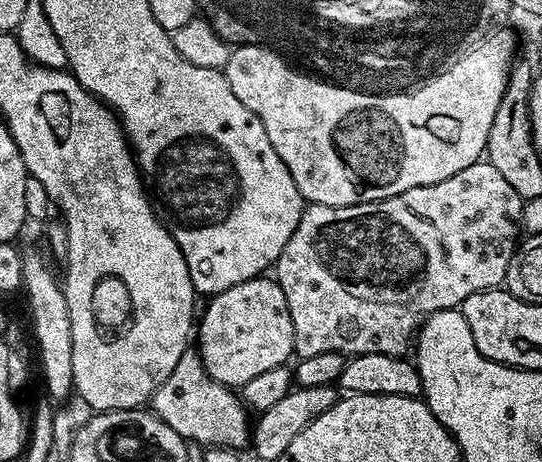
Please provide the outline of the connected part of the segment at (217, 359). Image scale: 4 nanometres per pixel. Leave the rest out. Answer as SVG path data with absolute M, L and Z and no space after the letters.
M258 278L239 282L239 286L223 290L206 304L209 305L202 316L200 313L199 323L195 328L195 351L201 357L207 374L211 374L215 382L240 390L247 382L251 382L251 378L264 374L267 370L275 370L275 366L285 364L288 356L294 355L291 310L287 310L287 298L283 298L283 290L278 286L276 279Z

